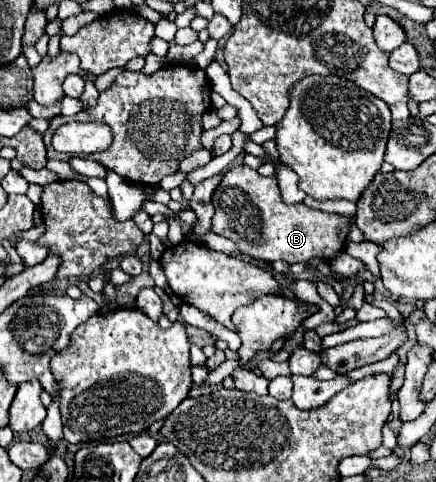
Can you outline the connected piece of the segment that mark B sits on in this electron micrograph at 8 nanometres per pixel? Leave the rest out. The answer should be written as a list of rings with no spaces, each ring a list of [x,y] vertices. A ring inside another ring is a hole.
[[[246,164],[224,174],[212,196],[212,204],[216,210],[212,216],[212,232],[232,240],[242,258],[248,260],[284,260],[288,264],[308,262],[312,258],[330,260],[344,248],[352,224],[348,216],[312,210],[306,204],[286,206],[280,200],[278,182],[274,182],[274,178],[260,176]]]

